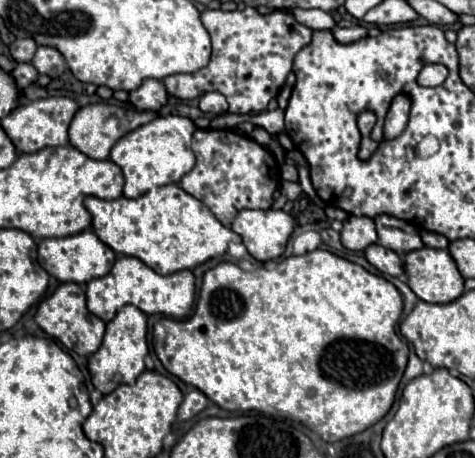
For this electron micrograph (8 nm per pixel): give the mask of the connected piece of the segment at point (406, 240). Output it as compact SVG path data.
M385 214L375 216L373 222L377 226L377 236L379 236L377 244L381 244L397 254L407 254L407 252L423 248L421 236L413 224L407 224L405 220L385 216Z

